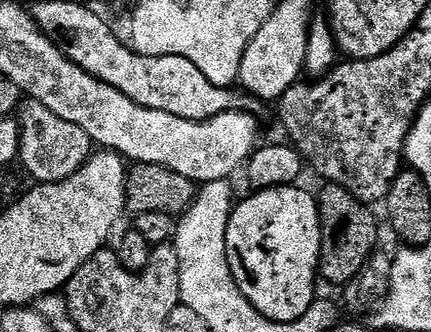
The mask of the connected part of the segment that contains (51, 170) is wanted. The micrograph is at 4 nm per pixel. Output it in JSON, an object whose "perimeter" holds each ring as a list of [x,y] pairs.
{"perimeter":[[[29,99],[21,103],[18,109],[20,128],[19,163],[33,176],[36,184],[60,184],[80,169],[88,157],[93,155],[92,139],[82,130],[82,126],[74,126],[74,122],[66,122],[66,118],[58,118],[54,110],[46,110],[46,106],[37,100]]]}

